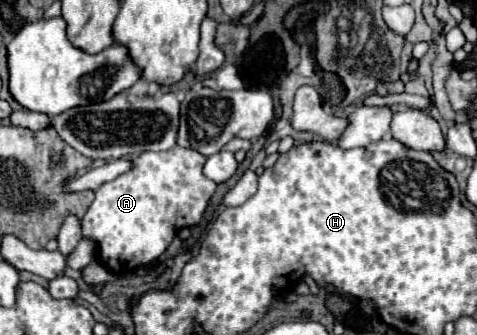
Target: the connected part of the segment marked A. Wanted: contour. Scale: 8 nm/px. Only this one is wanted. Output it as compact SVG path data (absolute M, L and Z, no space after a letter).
M172 147L162 153L146 151L134 159L134 169L118 175L114 181L104 183L96 189L94 203L90 205L88 213L82 219L82 235L96 241L100 261L108 265L110 271L122 273L122 271L154 261L166 251L166 247L170 245L178 229L200 223L202 213L216 189L216 183L202 175L204 163L206 163L206 157L194 149Z

